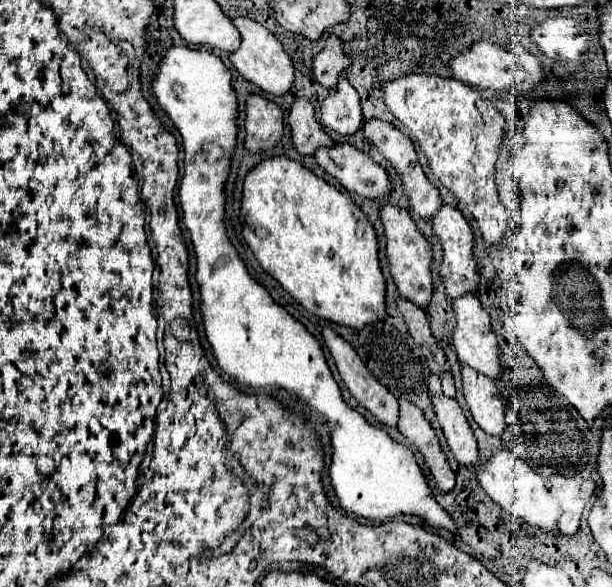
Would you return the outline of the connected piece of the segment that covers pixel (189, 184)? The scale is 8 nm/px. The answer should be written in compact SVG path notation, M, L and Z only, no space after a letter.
M172 46L158 66L152 94L184 140L184 178L178 194L184 224L190 230L198 260L196 280L202 294L206 338L218 366L248 386L280 386L326 418L334 448L330 480L346 512L376 520L410 514L420 516L432 528L444 528L456 534L454 520L434 500L414 454L404 444L394 442L384 430L368 424L360 412L342 400L320 342L280 308L264 286L250 278L242 258L236 256L236 248L226 236L224 186L230 176L238 136L238 100L228 68L214 52Z

